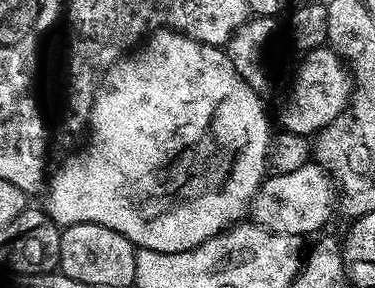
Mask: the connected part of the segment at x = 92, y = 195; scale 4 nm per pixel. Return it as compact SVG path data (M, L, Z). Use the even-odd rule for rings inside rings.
M170 30L152 32L146 40L142 41L141 46L128 52L103 76L103 83L100 84L99 92L95 95L93 102L85 143L78 150L72 151L50 173L45 185L47 215L60 226L81 222L109 226L113 230L117 230L117 234L129 238L129 242L134 244L136 249L148 248L165 254L177 254L201 246L217 233L224 232L231 225L240 223L250 213L253 198L268 175L267 151L271 145L273 124L271 128L270 122L267 121L267 112L259 100L262 100L260 93L248 86L241 78L241 74L233 66L231 57L222 47L195 40L193 37L185 35L184 32Z

